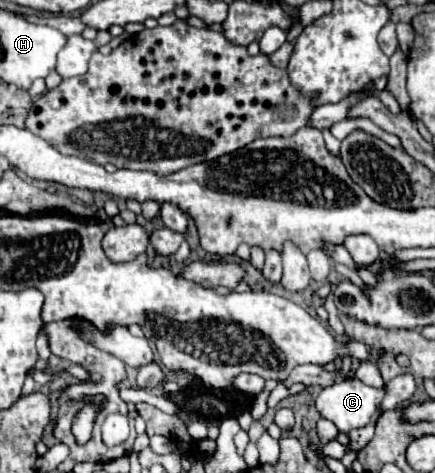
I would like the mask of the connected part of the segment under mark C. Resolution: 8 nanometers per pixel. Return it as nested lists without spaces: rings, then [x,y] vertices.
[[[352,378],[326,386],[316,398],[316,408],[320,416],[334,422],[340,432],[350,432],[370,422],[382,398],[384,390],[370,388],[358,378]]]

